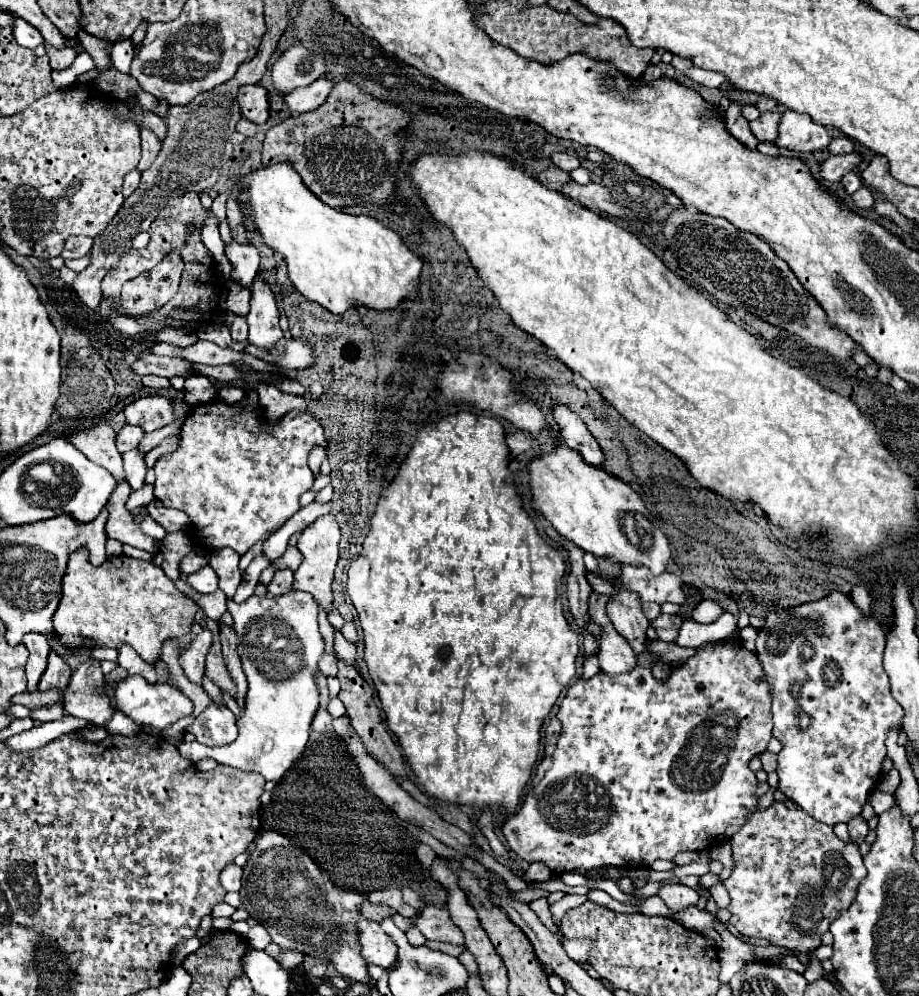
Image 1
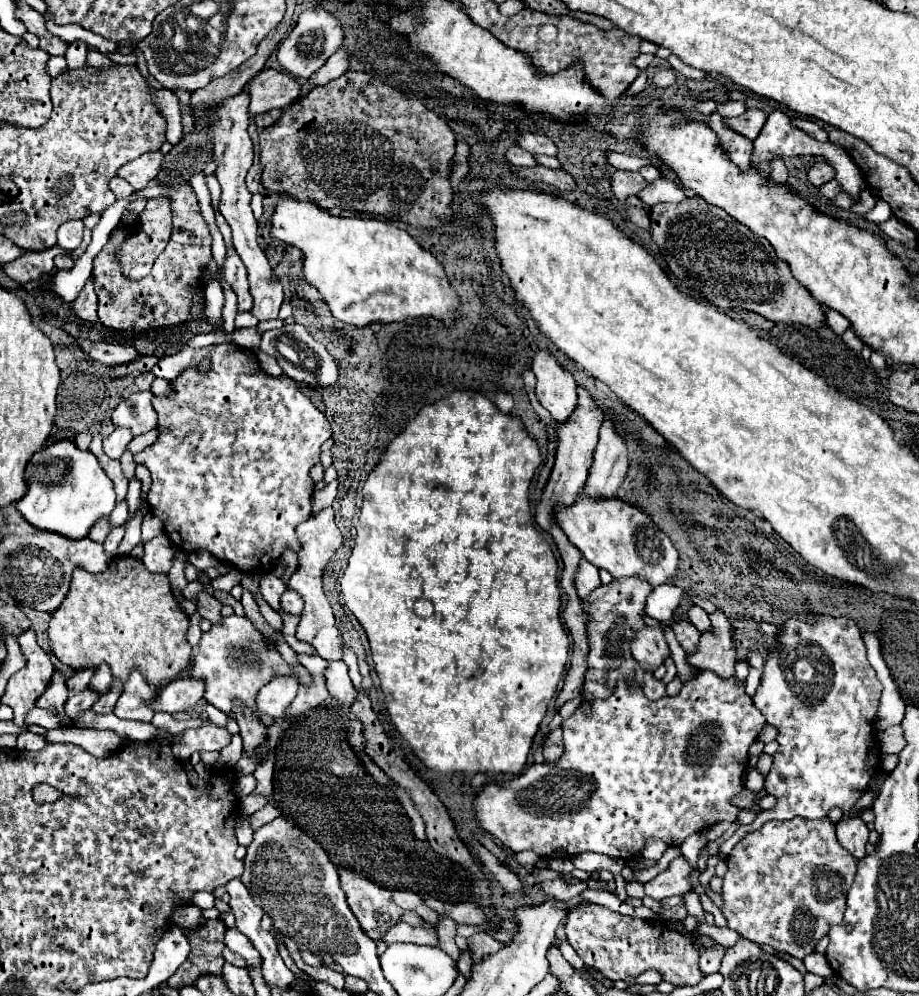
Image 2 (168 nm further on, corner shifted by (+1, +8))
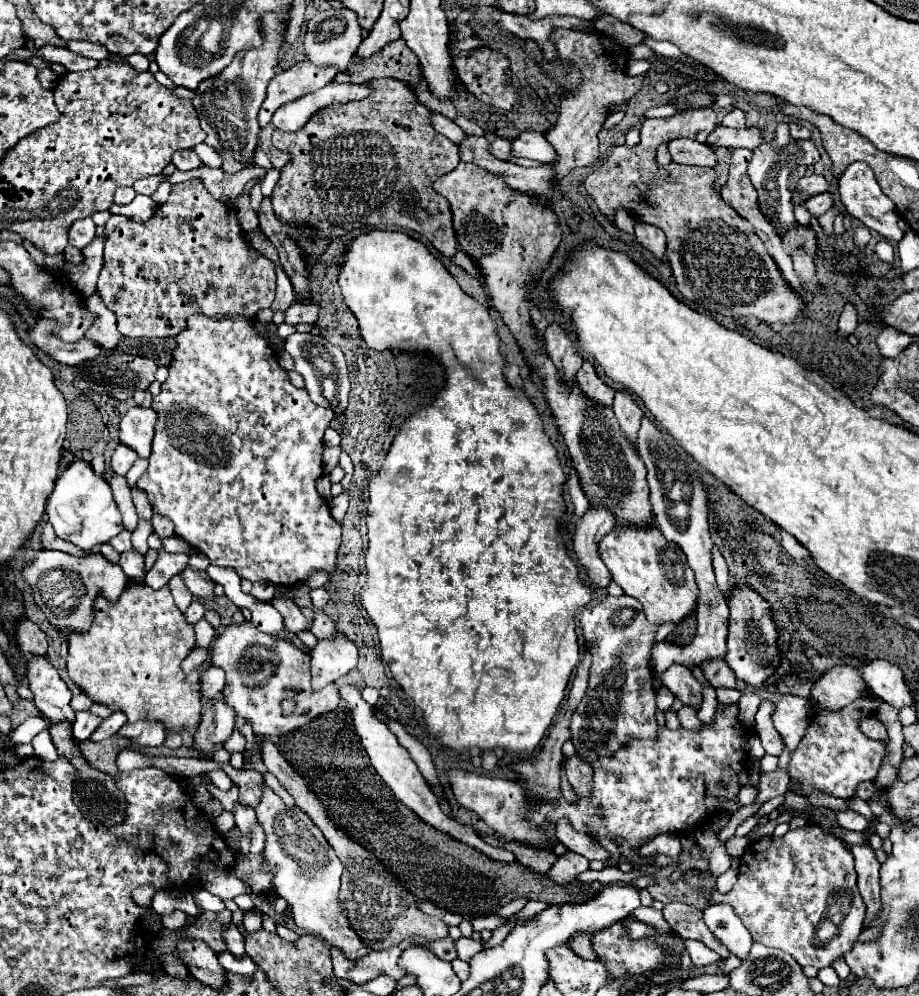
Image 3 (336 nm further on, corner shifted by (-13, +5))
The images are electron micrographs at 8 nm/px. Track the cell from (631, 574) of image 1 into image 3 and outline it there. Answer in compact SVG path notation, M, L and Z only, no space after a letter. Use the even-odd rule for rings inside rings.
M606 596L600 604L580 612L584 642L592 654L588 690L570 720L570 740L576 756L592 764L602 756L614 756L630 738L658 738L656 692L648 678L648 654L658 626L652 626L640 602L630 596Z

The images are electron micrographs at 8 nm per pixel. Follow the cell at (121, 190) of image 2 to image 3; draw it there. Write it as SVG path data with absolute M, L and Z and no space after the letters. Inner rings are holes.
M118 188L116 192L114 192L114 202L116 204L130 204L132 200L134 200L134 196L136 196L136 192L134 192L134 188Z

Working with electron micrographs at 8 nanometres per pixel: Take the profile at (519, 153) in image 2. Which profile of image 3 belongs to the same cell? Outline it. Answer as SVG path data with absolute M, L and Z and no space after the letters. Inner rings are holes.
M494 138L494 140L490 142L488 150L490 150L492 156L496 156L496 158L500 158L500 160L510 160L510 158L512 158L512 154L510 154L510 142L504 140L504 138Z

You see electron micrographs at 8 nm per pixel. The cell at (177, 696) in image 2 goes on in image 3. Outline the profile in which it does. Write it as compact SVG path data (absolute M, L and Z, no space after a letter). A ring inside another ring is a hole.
M218 666L204 668L204 680L202 680L202 696L204 698L216 698L224 688L224 670Z

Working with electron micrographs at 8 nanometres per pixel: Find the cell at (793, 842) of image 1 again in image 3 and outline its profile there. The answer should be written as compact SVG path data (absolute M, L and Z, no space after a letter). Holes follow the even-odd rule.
M814 824L788 830L782 838L766 836L752 842L740 858L738 879L732 890L728 894L714 896L712 900L728 902L756 942L762 942L770 948L780 948L788 952L800 966L814 966L818 970L832 966L834 960L842 958L848 950L852 950L854 940L862 932L866 910L856 886L852 854L842 846L838 838L826 834Z

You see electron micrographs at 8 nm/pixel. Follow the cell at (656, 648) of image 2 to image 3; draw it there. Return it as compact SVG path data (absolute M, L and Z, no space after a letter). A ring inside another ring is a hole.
M670 666L670 670L664 672L662 682L678 700L682 700L682 704L692 706L696 712L700 710L702 686L696 682L690 670L684 670L684 666Z

